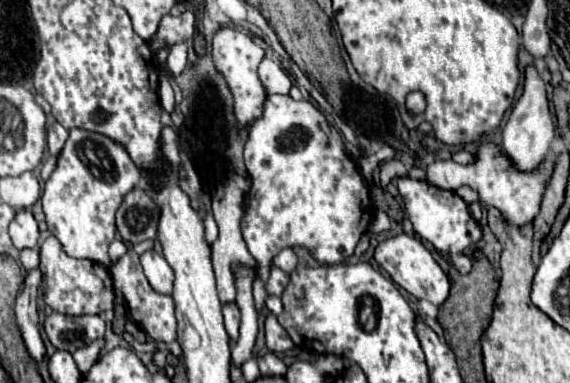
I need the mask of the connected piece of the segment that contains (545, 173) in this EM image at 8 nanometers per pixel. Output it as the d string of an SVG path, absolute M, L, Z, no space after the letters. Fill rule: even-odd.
M480 142L472 164L456 164L452 160L434 160L428 166L428 182L444 190L458 190L460 186L470 186L472 190L478 192L480 202L488 206L496 206L508 224L524 226L538 216L540 202L542 202L546 184L552 176L552 170L554 170L554 158L546 158L544 162L540 162L538 168L530 172L514 170L510 158L502 152L500 146L492 142Z

